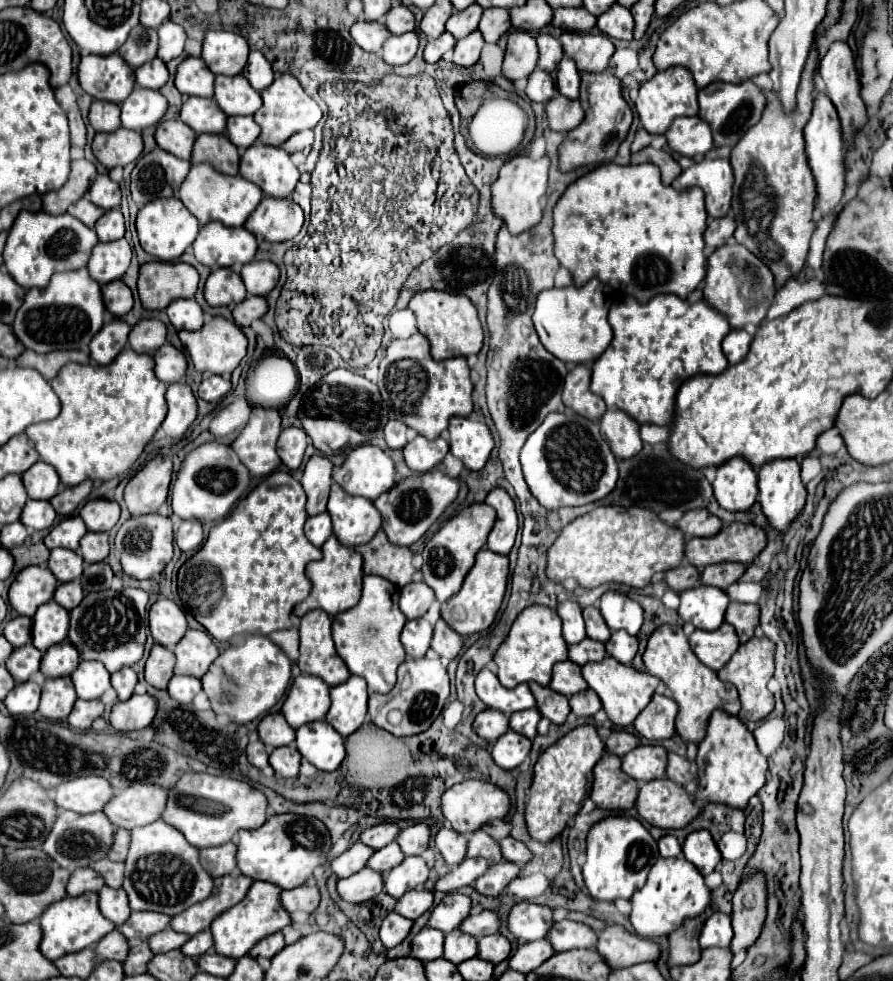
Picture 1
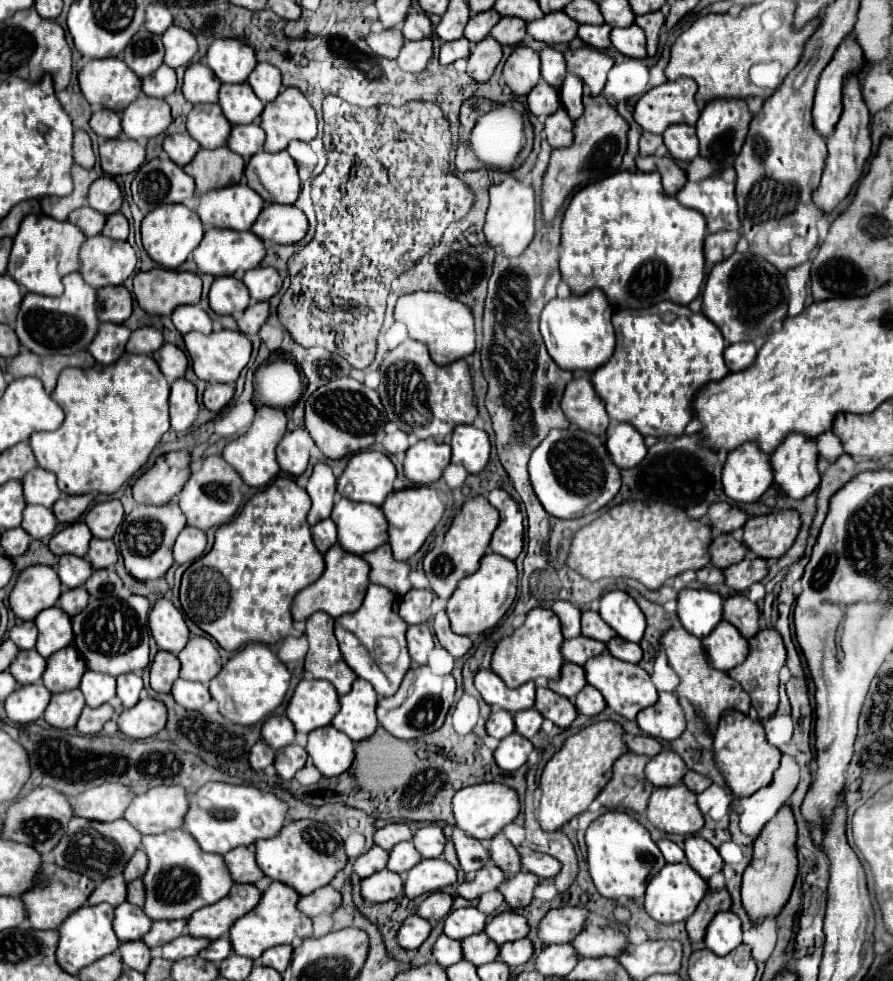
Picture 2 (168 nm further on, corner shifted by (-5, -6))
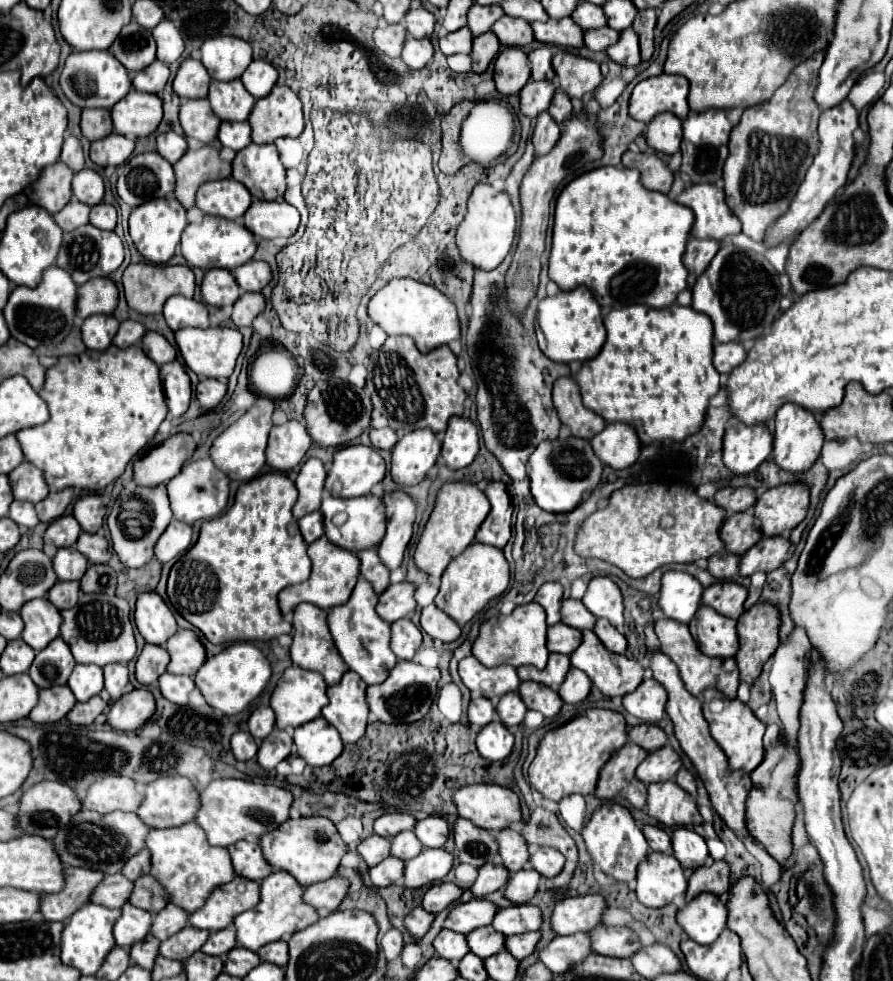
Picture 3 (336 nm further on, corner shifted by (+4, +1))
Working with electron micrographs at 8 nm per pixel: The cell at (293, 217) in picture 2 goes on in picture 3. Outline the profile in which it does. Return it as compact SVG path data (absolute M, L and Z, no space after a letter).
M257 200L245 212L245 226L259 238L289 238L299 226L299 212L287 202Z

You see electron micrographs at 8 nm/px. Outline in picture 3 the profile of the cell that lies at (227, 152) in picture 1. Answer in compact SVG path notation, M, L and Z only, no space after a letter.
M201 146L199 150L187 150L181 160L173 164L177 176L175 196L185 206L195 206L197 188L209 180L223 180L231 176L231 164L219 158L215 146Z

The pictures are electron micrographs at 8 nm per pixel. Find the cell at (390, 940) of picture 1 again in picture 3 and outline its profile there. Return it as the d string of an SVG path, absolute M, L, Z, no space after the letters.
M417 906L417 908L413 908L411 914L405 918L405 928L409 930L409 934L411 934L415 940L419 940L419 938L423 938L425 932L429 930L433 918L435 918L433 914L429 914L429 912L425 912L421 906Z

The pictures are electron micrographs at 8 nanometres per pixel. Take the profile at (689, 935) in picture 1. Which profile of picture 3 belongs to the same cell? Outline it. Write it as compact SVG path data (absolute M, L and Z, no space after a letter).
M719 860L719 862L713 862L711 866L701 866L691 874L685 900L691 902L701 892L723 896L727 890L729 890L729 866L727 862Z

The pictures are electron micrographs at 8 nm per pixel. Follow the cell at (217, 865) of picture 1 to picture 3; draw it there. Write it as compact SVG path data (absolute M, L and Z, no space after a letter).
M239 840L231 844L227 850L231 854L231 862L237 876L261 882L267 874L271 874L271 866L265 862L257 842Z

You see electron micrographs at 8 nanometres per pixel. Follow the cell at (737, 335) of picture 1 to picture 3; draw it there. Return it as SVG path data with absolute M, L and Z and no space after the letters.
M725 342L725 344L715 344L715 354L713 354L713 364L719 374L727 376L735 366L739 366L745 360L747 352L741 342Z

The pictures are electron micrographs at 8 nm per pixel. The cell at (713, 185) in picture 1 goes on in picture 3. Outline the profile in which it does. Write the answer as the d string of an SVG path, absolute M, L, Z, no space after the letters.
M693 184L689 188L685 188L681 194L677 194L675 198L679 204L687 206L693 210L695 214L695 224L693 224L693 236L695 238L713 238L713 240L723 240L729 234L737 234L741 232L741 222L737 220L737 216L729 210L727 202L725 202L725 194L721 188L717 188L715 184Z

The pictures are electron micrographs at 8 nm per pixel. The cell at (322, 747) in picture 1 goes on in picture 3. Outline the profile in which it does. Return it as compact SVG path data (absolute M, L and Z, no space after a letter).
M323 718L295 728L295 746L299 756L313 768L331 764L343 750L341 736Z

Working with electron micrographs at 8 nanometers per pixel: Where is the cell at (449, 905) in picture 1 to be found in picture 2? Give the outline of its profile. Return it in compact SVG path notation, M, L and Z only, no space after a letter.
M464 907L464 909L456 909L446 917L446 925L444 925L444 933L450 939L464 939L468 935L474 933L482 933L486 927L488 915L478 911L476 907Z

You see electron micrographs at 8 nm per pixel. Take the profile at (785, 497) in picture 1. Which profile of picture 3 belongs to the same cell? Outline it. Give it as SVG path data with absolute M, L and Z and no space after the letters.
M785 404L785 406L781 406L781 410L777 410L773 430L775 432L773 432L773 454L771 456L773 456L773 462L781 470L791 472L791 474L801 474L815 464L825 440L823 440L821 426L817 424L813 414L809 414L807 410L795 406L795 404Z

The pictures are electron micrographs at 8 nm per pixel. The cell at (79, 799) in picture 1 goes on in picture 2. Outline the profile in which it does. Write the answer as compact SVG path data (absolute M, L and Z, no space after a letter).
M104 783L78 795L72 803L74 813L92 821L116 821L132 803L134 793L122 783Z

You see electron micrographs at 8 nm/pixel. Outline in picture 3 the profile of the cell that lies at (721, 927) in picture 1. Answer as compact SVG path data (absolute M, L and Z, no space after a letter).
M699 894L677 912L677 922L699 944L713 944L727 928L727 906L719 896Z

